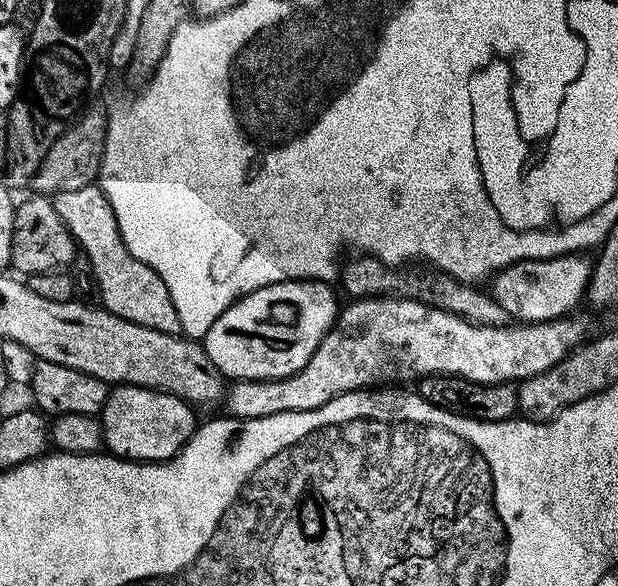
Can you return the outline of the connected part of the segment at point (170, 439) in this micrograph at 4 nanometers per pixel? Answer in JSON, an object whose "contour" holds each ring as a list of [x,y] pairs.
{"contour":[[[116,385],[103,405],[103,446],[129,462],[166,462],[174,458],[197,429],[196,411],[177,396],[140,386]]]}

